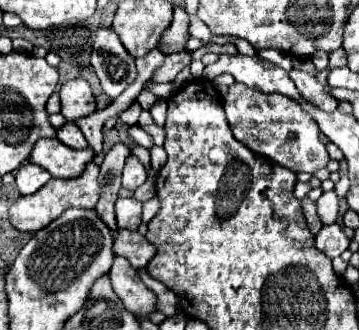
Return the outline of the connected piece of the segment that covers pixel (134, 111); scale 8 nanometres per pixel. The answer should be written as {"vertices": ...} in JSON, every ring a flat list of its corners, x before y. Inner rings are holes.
{"vertices":[[134,101,126,111,122,111,122,113,120,113,120,119,122,119,122,123,126,123,126,125,130,127,138,123,140,113,142,113,142,107,140,107,140,103,138,103,138,101]]}

